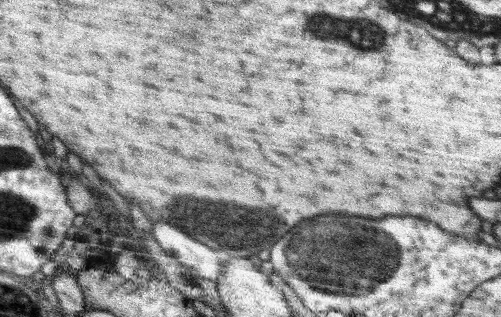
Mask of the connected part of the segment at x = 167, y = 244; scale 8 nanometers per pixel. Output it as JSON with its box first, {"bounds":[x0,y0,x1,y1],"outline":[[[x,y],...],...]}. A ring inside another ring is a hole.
{"bounds":[151,221,225,283],"outline":[[[157,221],[151,233],[165,252],[175,256],[180,264],[193,268],[199,275],[217,283],[217,278],[223,274],[225,261],[221,259],[218,249],[200,243],[167,221]]]}

